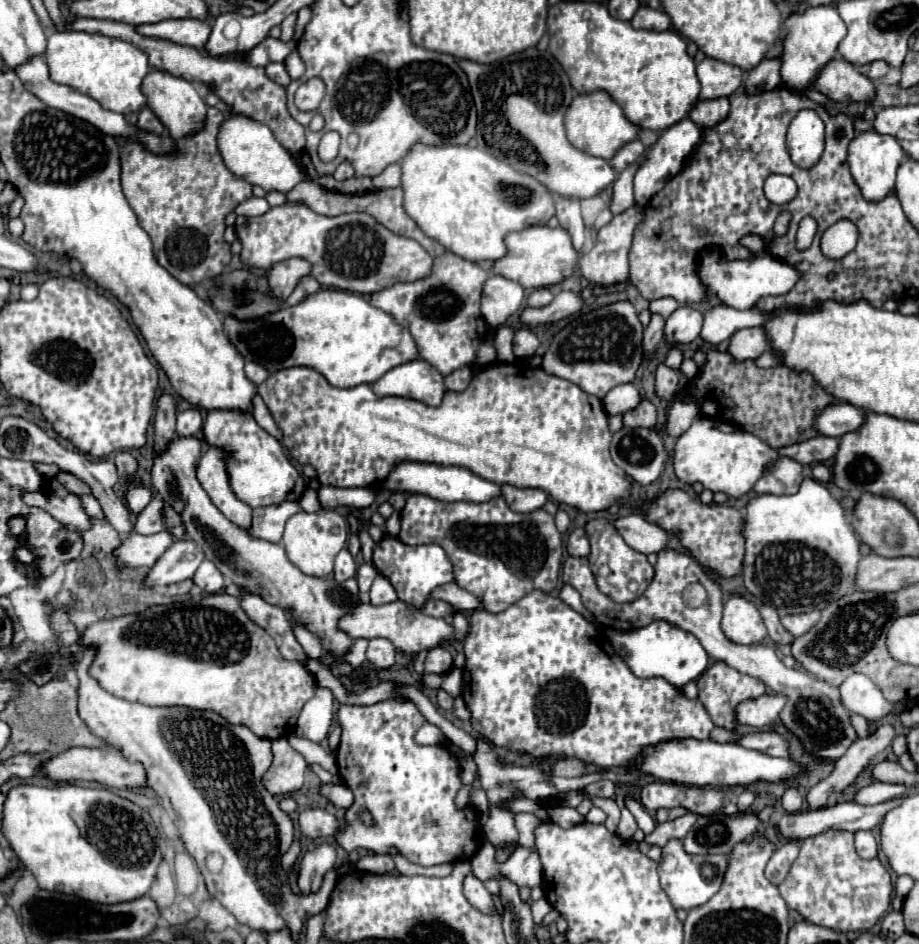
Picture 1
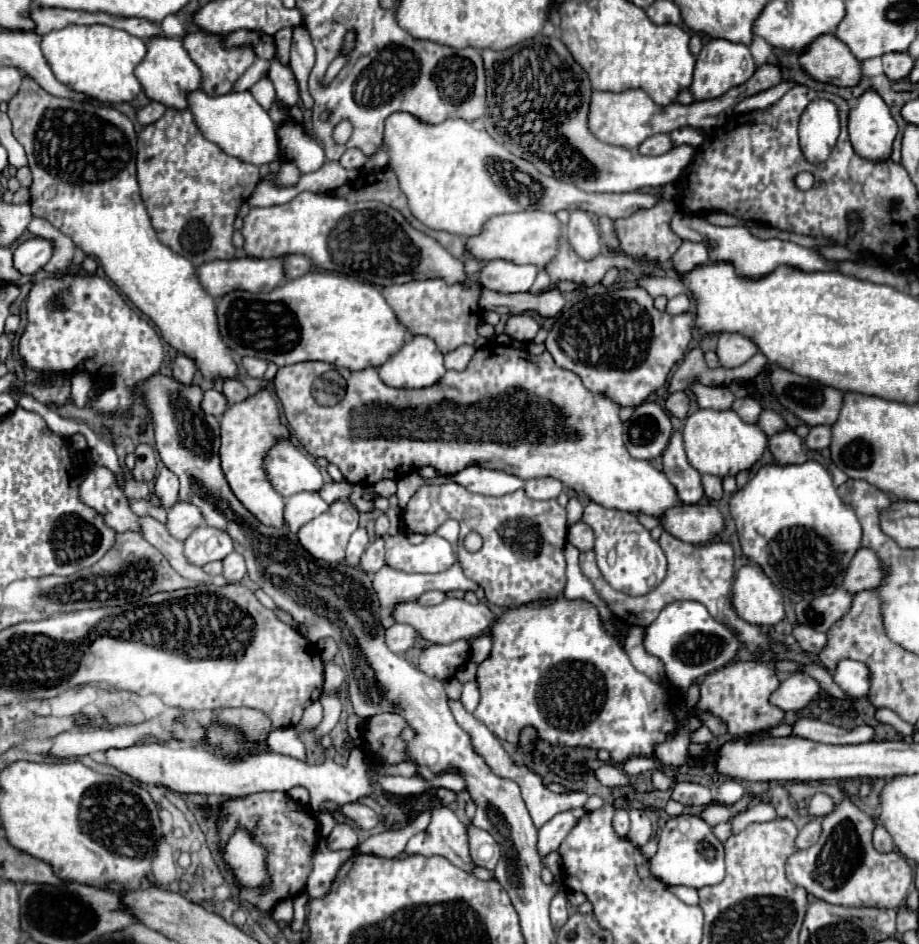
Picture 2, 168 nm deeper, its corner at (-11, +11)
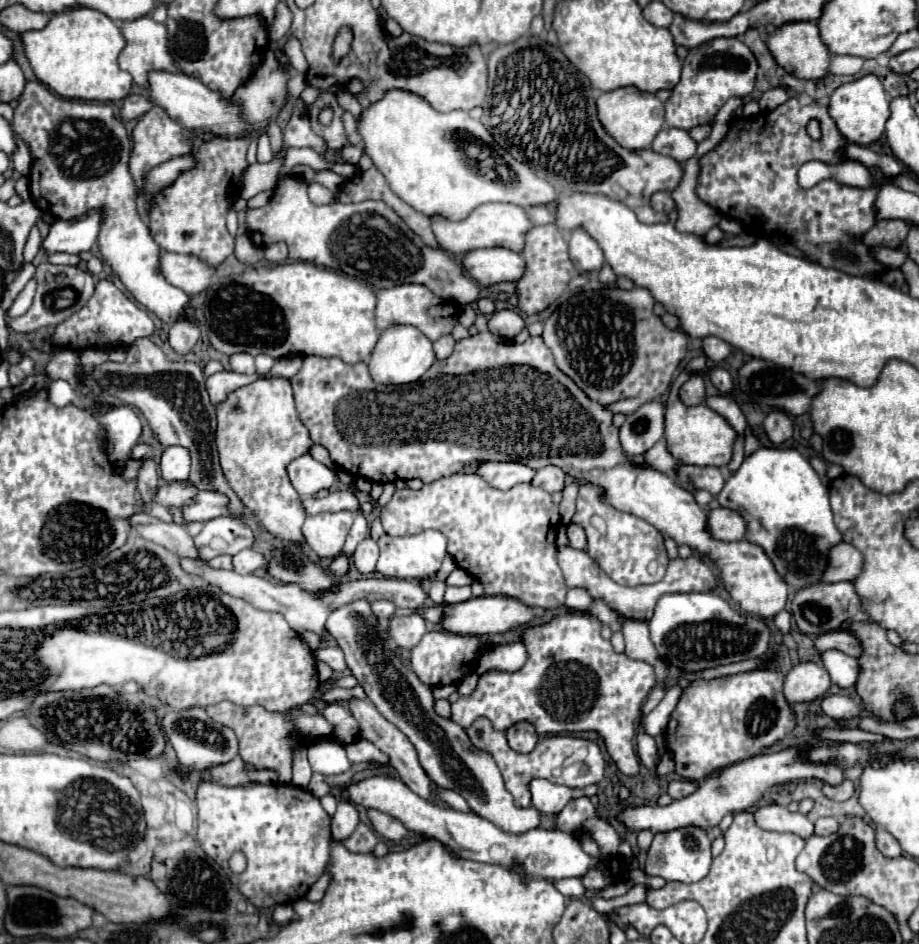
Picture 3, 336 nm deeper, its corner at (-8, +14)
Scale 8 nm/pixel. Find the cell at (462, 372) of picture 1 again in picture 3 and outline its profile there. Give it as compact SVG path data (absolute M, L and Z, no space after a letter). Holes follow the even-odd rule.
M444 335L444 337L436 339L436 341L434 341L434 353L436 353L436 357L438 357L438 359L446 359L446 357L452 353L454 343L456 343L456 341L454 341L450 335Z

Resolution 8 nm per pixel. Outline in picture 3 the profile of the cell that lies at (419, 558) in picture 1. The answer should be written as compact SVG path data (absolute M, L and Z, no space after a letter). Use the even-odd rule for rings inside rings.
M422 531L410 537L382 535L378 539L378 547L380 557L376 563L376 571L382 573L384 577L396 577L396 579L424 581L424 577L432 577L440 569L440 563L446 557L446 537L440 531Z

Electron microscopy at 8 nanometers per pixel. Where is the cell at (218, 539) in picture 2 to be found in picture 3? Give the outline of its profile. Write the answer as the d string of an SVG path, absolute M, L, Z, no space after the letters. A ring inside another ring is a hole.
M224 515L208 521L200 535L194 537L194 543L204 561L210 561L218 555L236 555L242 549L252 547L254 531L242 519L234 515Z

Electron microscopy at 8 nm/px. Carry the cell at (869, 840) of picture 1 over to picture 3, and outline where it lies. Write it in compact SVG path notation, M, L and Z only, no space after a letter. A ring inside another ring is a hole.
M882 827L876 829L876 843L878 843L878 849L886 855L886 857L900 857L902 855L902 849L898 845L898 841Z

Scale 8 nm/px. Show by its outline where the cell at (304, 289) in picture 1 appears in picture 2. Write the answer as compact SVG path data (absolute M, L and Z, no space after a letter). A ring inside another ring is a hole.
M293 254L285 256L285 272L287 272L287 278L295 280L295 278L299 278L299 276L311 272L311 270L313 270L313 262L307 260L305 256L293 256Z

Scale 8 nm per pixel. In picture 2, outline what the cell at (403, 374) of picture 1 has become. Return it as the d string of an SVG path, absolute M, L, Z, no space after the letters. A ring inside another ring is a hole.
M427 336L409 338L393 358L379 366L381 380L393 388L427 388L437 384L445 372L443 354Z

